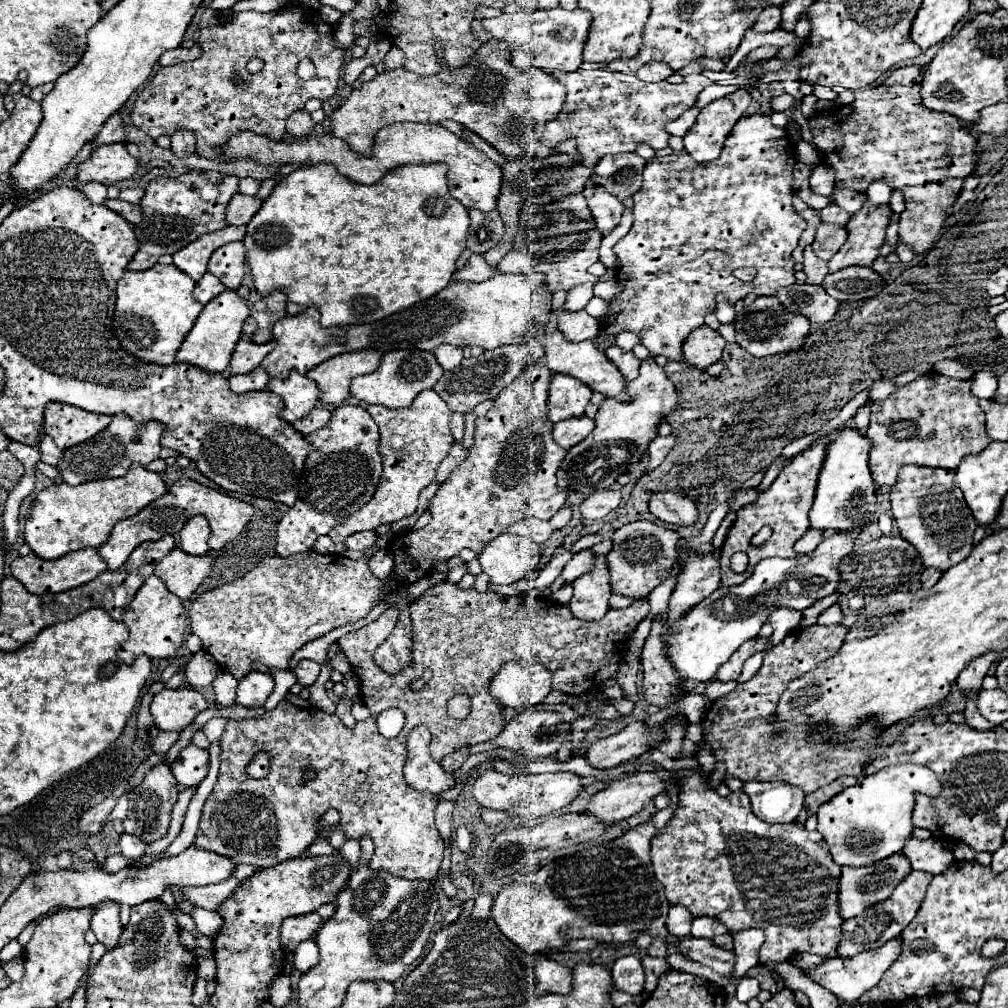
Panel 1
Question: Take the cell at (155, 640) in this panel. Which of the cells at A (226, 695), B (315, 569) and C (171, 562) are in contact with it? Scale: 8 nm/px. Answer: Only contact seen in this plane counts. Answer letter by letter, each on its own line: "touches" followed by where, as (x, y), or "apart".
A: apart
B: touches (188, 621)
C: touches (168, 589)

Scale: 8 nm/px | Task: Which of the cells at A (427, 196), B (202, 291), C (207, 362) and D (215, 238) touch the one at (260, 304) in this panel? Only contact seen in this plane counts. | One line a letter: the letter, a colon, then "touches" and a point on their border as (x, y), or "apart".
A: touches (273, 291)
B: apart
C: touches (248, 307)
D: apart

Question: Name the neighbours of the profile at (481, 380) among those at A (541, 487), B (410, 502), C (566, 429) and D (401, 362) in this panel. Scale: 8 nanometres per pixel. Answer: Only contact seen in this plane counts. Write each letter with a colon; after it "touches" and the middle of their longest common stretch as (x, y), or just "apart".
A: touches (514, 378)
B: touches (442, 399)
C: apart
D: touches (438, 380)

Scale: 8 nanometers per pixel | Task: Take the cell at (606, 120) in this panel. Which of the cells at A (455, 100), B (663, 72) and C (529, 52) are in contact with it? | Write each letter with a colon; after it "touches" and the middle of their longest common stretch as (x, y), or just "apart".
A: touches (561, 83)
B: touches (649, 81)
C: touches (566, 71)

